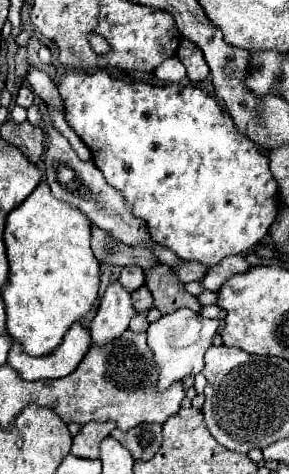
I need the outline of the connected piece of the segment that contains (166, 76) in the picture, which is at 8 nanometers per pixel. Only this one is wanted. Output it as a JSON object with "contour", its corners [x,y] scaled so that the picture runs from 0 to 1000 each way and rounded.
{"contour":[[[595,118],[595,122],[574,122],[574,127],[533,148],[533,156],[540,156],[540,165],[561,169],[561,173],[602,173],[602,177],[616,177],[623,169],[644,165],[644,143],[637,143],[637,135],[623,131],[623,122]]]}

